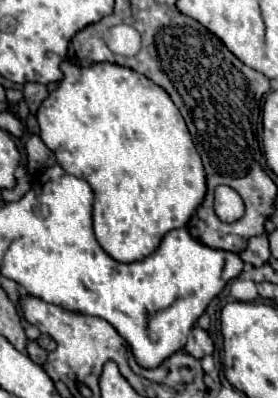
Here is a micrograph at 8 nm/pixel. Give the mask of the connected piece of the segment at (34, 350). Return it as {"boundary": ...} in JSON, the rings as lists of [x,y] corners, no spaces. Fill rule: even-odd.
{"boundary":[[[28,342],[28,348],[26,348],[26,350],[28,350],[28,356],[30,356],[36,364],[42,366],[42,364],[46,362],[46,350],[42,350],[36,342]]]}

